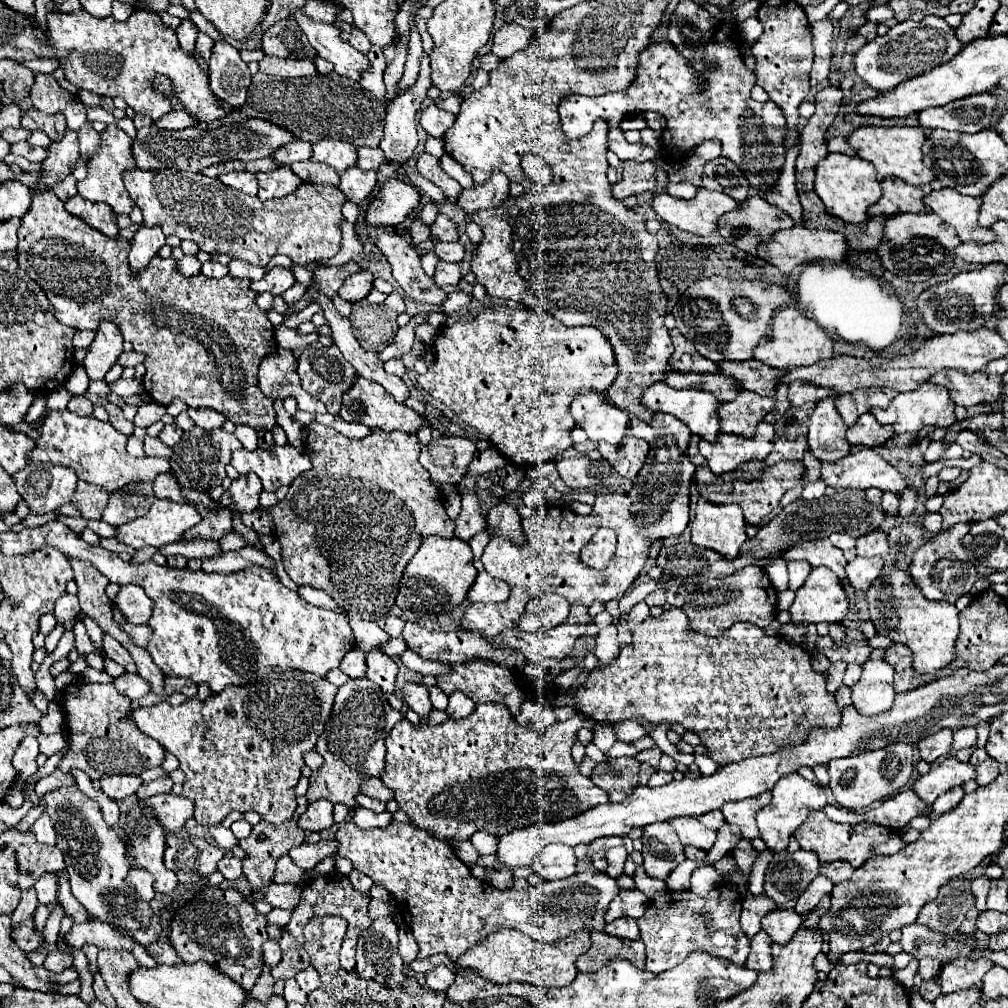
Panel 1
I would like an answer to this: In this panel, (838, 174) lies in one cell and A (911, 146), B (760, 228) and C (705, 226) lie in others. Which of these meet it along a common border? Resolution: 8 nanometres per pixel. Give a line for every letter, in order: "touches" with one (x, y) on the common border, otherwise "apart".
A: touches (871, 163)
B: apart
C: apart

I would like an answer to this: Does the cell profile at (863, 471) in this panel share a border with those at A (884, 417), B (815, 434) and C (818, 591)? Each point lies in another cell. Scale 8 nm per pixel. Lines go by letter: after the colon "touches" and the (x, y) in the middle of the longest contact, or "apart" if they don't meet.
A: apart
B: touches (839, 458)
C: apart

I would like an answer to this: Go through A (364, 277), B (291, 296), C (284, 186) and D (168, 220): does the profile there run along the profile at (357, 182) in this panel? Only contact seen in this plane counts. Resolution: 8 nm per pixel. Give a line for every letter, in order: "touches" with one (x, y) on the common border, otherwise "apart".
A: apart
B: apart
C: apart
D: touches (341, 192)

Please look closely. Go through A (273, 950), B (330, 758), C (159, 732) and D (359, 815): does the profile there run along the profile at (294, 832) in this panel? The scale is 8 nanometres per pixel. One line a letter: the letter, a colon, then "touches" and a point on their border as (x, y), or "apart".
A: apart
B: apart
C: touches (275, 823)
D: apart

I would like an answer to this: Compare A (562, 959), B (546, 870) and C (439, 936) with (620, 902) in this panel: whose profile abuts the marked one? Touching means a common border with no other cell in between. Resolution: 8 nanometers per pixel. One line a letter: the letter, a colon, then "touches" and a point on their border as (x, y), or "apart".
A: apart
B: apart
C: touches (608, 905)

